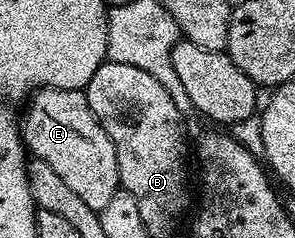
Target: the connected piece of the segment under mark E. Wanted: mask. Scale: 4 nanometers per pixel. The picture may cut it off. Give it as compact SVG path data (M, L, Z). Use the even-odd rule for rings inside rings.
M42 87L32 92L27 106L19 123L26 148L36 158L47 161L74 193L79 193L93 211L100 213L121 187L119 161L111 137L107 137L95 113L91 113L84 90Z

